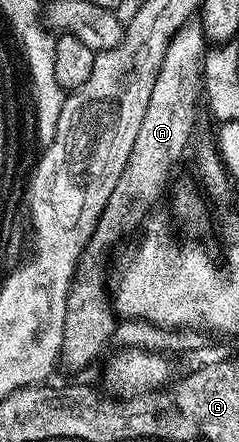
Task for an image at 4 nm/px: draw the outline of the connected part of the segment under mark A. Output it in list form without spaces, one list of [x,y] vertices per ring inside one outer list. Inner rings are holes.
[[[197,19],[180,26],[170,38],[160,74],[156,74],[156,86],[152,86],[152,98],[148,98],[148,111],[136,134],[132,154],[128,154],[128,166],[124,166],[124,174],[120,174],[120,182],[116,182],[116,190],[112,190],[112,198],[108,198],[104,214],[100,214],[90,244],[82,253],[74,280],[70,283],[64,318],[63,365],[67,364],[70,368],[88,367],[114,336],[116,313],[108,299],[108,280],[106,284],[102,255],[109,250],[110,244],[118,244],[129,232],[139,231],[140,225],[147,219],[146,211],[162,192],[162,183],[169,178],[174,163],[185,154],[190,135],[194,132],[194,118],[198,114],[196,100],[200,98],[207,51],[206,31]]]

